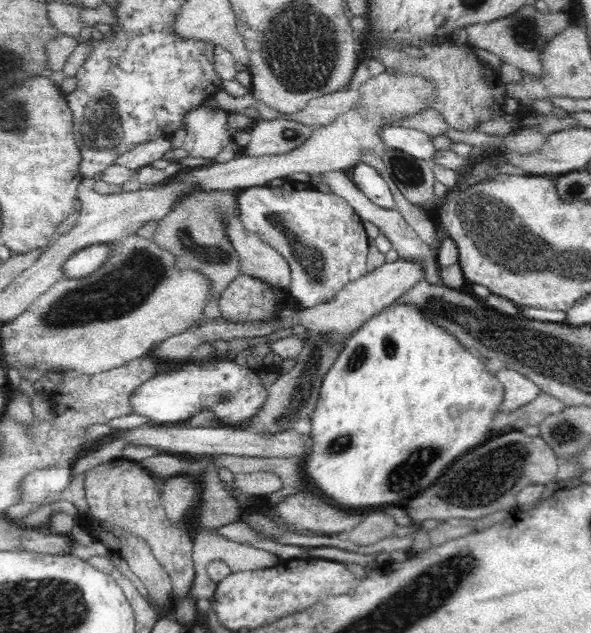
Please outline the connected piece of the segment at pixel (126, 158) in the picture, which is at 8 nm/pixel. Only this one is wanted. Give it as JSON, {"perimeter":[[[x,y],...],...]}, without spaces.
{"perimeter":[[[163,134],[158,138],[140,142],[117,158],[117,162],[134,170],[140,166],[151,164],[154,160],[162,158],[168,150],[173,150],[171,134]]]}

